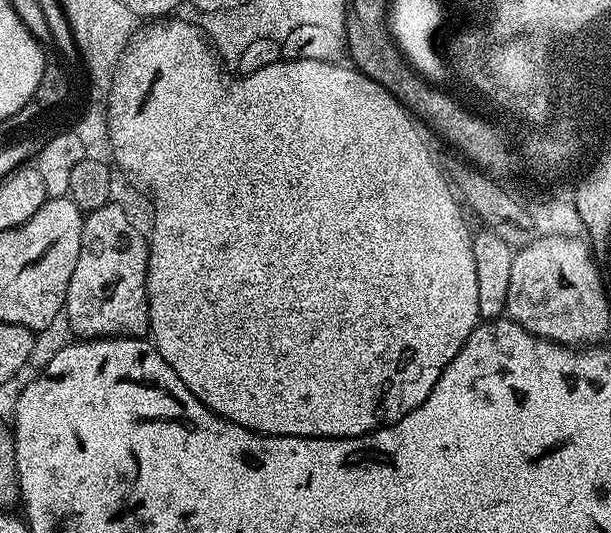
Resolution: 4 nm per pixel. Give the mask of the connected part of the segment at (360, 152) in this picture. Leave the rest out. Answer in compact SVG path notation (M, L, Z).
M180 16L157 17L141 26L127 42L120 66L117 68L116 79L113 80L113 90L109 98L109 134L113 141L115 165L128 180L146 194L156 209L154 228L150 235L148 247L148 275L146 288L148 289L148 325L150 327L150 341L158 348L162 360L174 368L178 380L194 392L203 406L210 407L214 413L225 418L227 422L238 424L247 430L254 430L258 434L285 434L295 438L361 438L364 434L371 434L382 426L392 426L402 416L406 416L414 408L418 408L430 396L434 384L442 376L442 372L462 352L466 340L480 325L482 319L478 312L478 272L474 268L474 248L472 247L473 231L468 230L464 223L465 211L458 201L457 191L450 181L446 170L436 163L428 142L424 139L425 131L418 125L417 119L408 113L406 107L390 92L386 92L374 80L348 64L334 62L319 62L318 60L281 60L270 64L270 68L262 68L253 74L235 76L231 78L224 69L222 61L212 43L206 37L199 25Z

